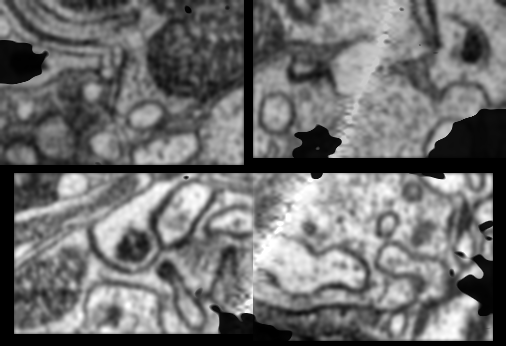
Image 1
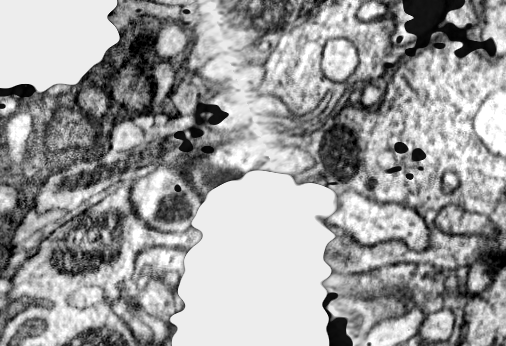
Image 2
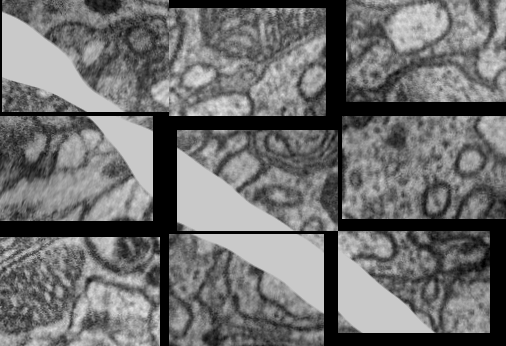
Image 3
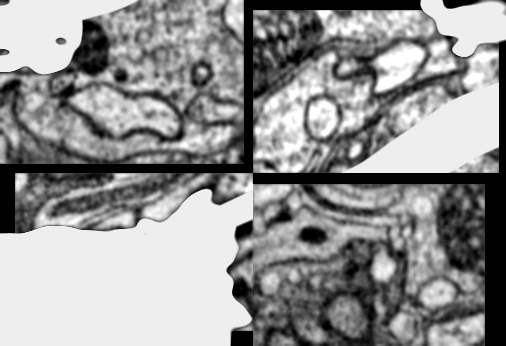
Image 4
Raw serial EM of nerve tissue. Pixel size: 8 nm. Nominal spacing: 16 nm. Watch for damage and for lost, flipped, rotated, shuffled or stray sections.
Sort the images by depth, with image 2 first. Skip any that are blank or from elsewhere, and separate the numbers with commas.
2, 4, 1, 3

